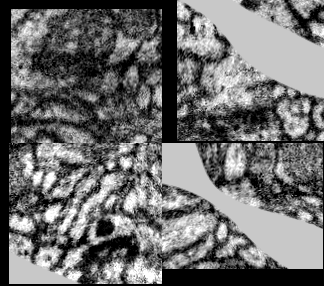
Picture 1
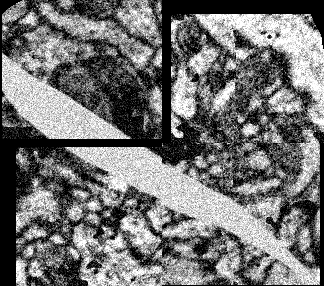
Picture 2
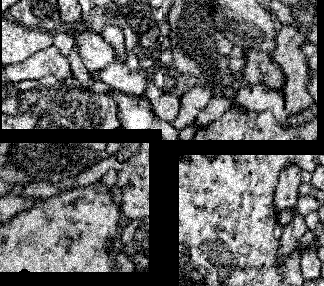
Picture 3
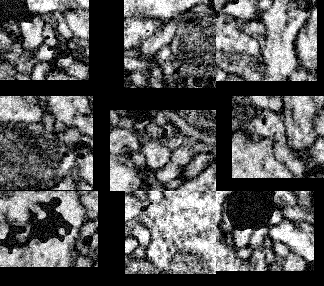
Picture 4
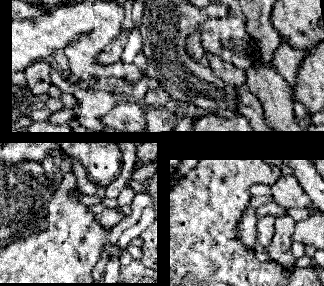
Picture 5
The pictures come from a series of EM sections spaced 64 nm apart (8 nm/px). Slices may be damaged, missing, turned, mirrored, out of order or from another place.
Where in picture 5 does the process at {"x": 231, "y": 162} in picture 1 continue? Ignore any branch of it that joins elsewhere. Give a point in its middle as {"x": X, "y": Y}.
{"x": 38, "y": 76}

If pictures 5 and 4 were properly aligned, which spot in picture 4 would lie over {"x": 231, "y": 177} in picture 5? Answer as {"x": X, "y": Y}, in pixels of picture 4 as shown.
{"x": 245, "y": 167}

